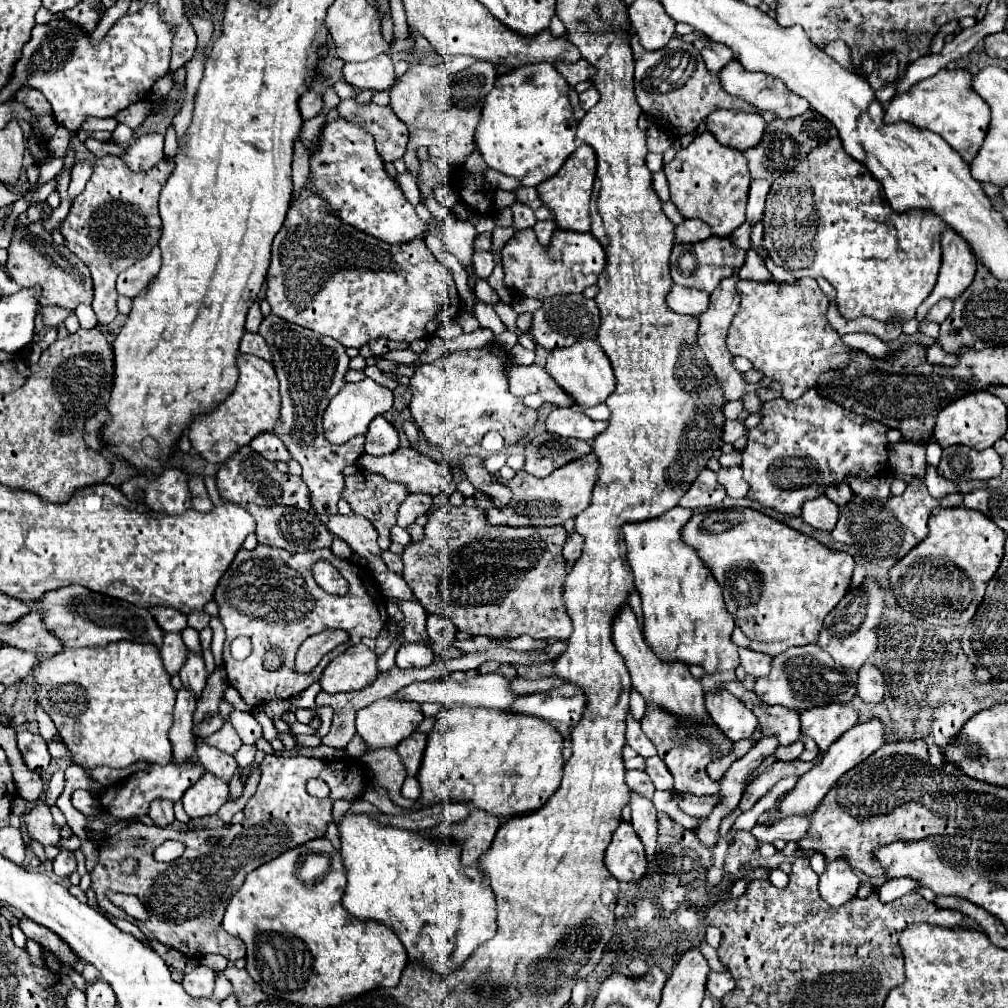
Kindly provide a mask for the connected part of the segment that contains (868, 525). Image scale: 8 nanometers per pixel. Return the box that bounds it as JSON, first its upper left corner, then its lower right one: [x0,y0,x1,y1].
[831,480,963,570]

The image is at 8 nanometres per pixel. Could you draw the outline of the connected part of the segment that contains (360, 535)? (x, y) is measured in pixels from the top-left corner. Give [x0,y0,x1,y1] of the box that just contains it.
[319,516,387,576]

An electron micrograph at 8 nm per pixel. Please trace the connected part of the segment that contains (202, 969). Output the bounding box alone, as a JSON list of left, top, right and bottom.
[183,966,215,998]

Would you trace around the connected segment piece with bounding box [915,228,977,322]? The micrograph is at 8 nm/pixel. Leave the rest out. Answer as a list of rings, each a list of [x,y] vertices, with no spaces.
[[[945,228],[943,240],[941,240],[941,250],[943,250],[943,262],[941,262],[941,272],[937,278],[937,284],[929,298],[919,306],[917,310],[917,320],[925,322],[927,310],[937,304],[941,298],[951,298],[955,300],[969,288],[969,284],[975,278],[977,272],[977,262],[975,256],[969,248],[969,244],[963,242],[951,228]]]

